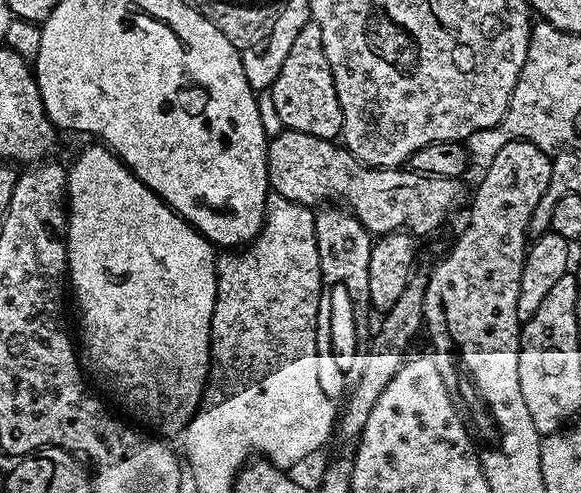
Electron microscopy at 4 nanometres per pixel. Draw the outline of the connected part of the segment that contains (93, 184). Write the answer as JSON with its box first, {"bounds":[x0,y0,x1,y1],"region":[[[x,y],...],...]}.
{"bounds":[66,143,217,437],"region":[[[94,143],[94,146],[86,148],[73,163],[72,167],[69,166],[68,169],[68,198],[66,200],[66,210],[68,212],[68,231],[67,231],[67,261],[68,261],[68,279],[70,282],[70,291],[74,293],[74,297],[76,299],[76,307],[80,311],[80,335],[78,331],[78,343],[80,346],[80,359],[85,367],[85,370],[90,374],[90,379],[93,384],[105,396],[113,395],[114,398],[117,399],[120,403],[125,403],[125,405],[140,413],[149,423],[156,427],[159,431],[159,434],[163,436],[169,437],[168,435],[172,433],[179,434],[183,432],[185,425],[189,423],[189,421],[193,417],[193,413],[196,412],[198,404],[200,404],[200,399],[204,393],[204,388],[207,384],[207,375],[208,369],[211,366],[211,332],[212,332],[212,317],[213,317],[213,309],[214,309],[214,301],[217,297],[217,275],[216,275],[216,256],[217,252],[215,246],[209,242],[207,238],[205,238],[195,227],[191,224],[185,222],[180,215],[177,215],[171,207],[168,206],[167,203],[159,196],[156,195],[152,190],[146,186],[142,180],[140,180],[137,175],[133,174],[132,171],[129,171],[127,167],[124,166],[123,163],[120,162],[119,158],[113,152],[104,145]]]}

